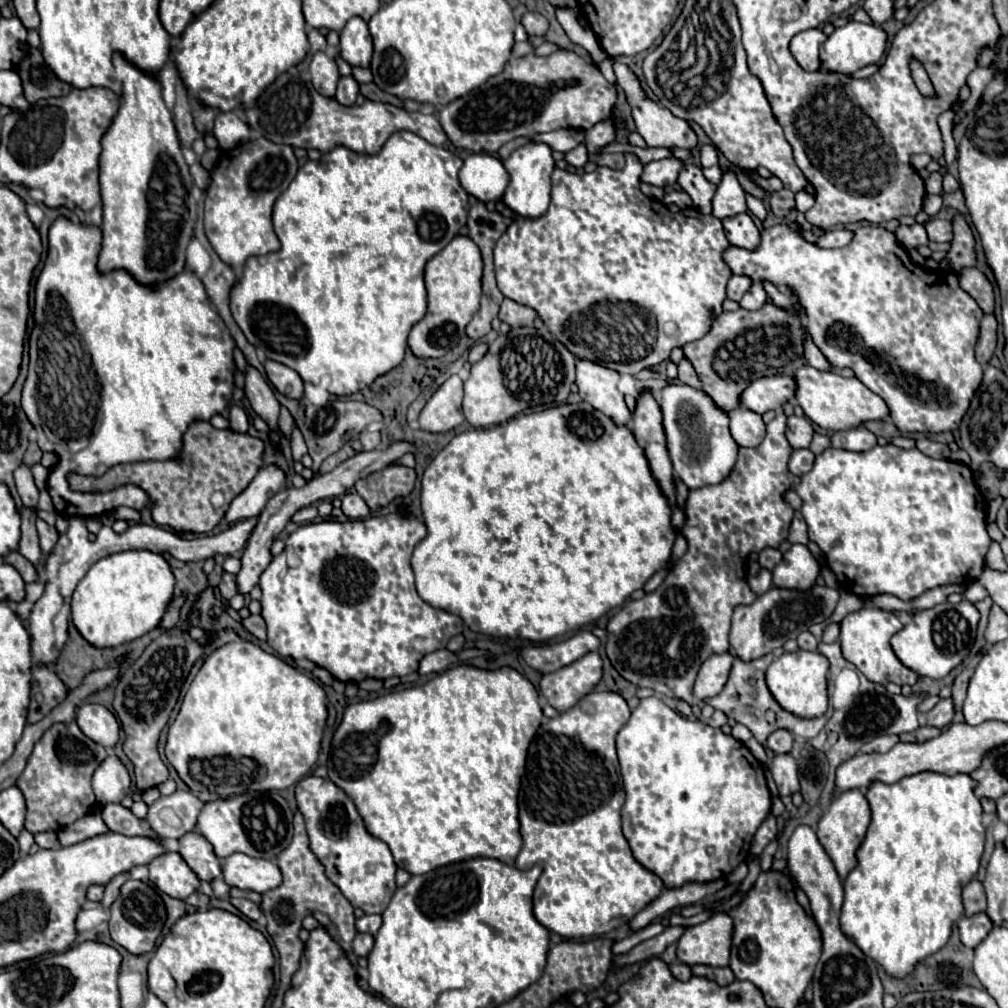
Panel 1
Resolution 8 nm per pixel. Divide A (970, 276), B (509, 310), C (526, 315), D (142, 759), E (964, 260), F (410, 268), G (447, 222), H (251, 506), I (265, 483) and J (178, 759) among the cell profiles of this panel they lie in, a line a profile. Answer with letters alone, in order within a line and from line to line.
A
B C
D
E
F G
H I
J

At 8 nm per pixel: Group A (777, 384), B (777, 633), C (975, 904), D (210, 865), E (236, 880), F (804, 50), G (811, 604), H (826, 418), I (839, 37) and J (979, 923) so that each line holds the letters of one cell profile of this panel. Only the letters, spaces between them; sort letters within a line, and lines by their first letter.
A
B G
C
D
E
F
H
I
J

